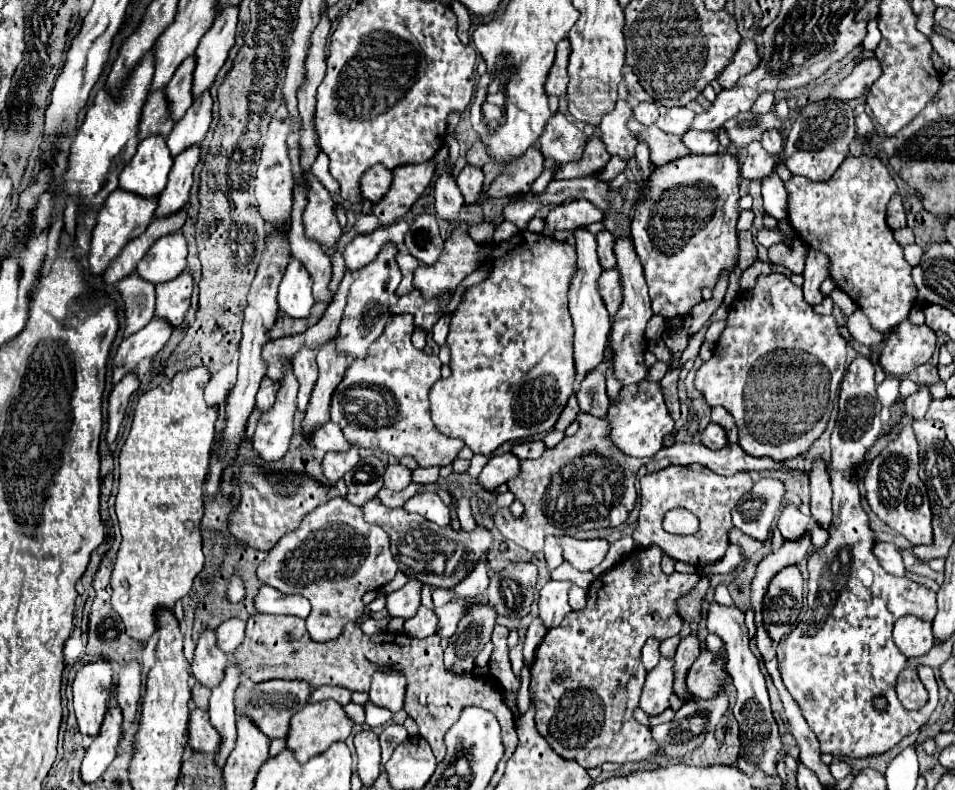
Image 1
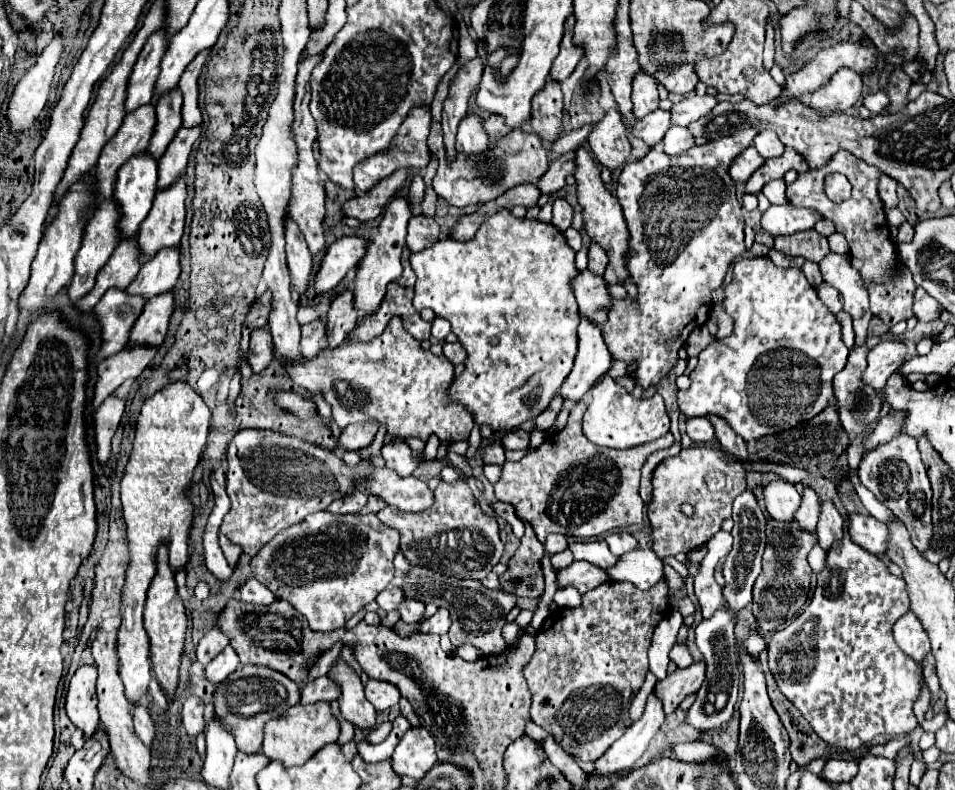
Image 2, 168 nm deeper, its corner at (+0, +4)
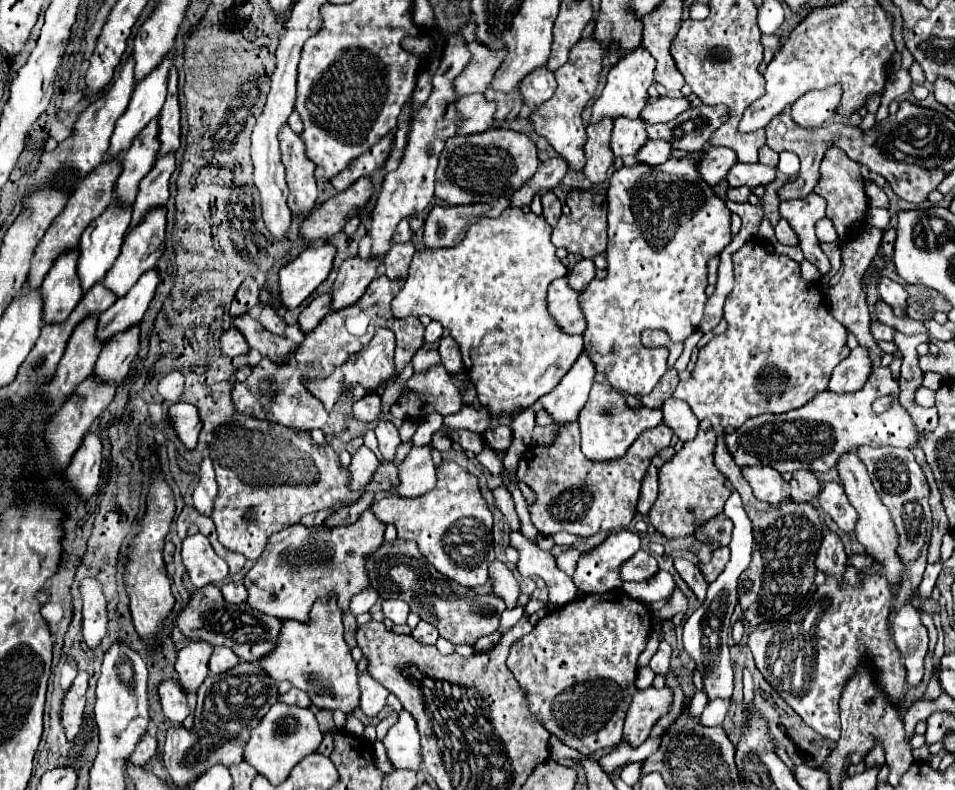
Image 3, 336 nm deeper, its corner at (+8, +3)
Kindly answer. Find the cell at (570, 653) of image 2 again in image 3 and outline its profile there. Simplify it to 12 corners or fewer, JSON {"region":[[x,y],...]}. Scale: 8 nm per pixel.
{"region":[[623,589],[549,611],[507,667],[591,755],[623,737],[653,615]]}

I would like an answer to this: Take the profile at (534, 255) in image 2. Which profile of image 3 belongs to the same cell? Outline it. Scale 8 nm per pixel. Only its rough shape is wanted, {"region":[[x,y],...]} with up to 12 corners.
{"region":[[507,207],[421,249],[395,317],[449,329],[491,417],[581,355],[551,225]]}

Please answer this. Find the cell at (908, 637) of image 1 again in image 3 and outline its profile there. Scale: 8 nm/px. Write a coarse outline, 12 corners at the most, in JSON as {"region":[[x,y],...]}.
{"region":[[903,605],[891,633],[907,667],[907,687],[921,683],[927,629],[917,609]]}

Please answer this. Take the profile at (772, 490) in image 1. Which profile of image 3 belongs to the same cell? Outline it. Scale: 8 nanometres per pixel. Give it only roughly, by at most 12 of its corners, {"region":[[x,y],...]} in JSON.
{"region":[[737,491],[725,503],[733,521],[731,559],[707,599],[683,625],[709,703],[731,699],[727,637],[739,577],[753,551],[751,519]]}

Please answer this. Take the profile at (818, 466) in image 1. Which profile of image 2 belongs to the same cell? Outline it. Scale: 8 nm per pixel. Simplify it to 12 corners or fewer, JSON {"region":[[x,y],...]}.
{"region":[[829,500],[823,502],[817,542],[829,552],[843,540],[845,520]]}

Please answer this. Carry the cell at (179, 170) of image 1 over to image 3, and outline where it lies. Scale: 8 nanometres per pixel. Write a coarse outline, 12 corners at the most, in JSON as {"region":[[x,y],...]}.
{"region":[[165,207],[125,239],[103,285],[127,293],[165,251]]}

